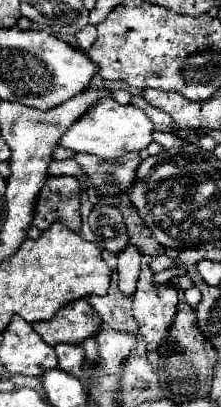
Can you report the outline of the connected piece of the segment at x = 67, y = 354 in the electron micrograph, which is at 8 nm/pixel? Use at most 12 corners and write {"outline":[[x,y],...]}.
{"outline":[[66,343],[54,347],[58,367],[84,375],[84,349]]}

